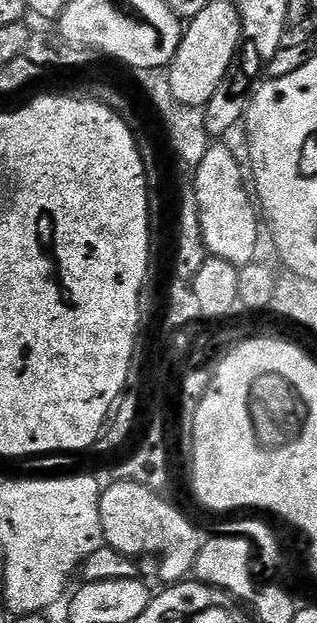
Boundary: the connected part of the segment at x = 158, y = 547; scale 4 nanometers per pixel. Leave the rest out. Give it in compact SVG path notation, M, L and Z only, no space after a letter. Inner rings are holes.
M114 481L101 491L101 522L106 545L129 557L145 559L148 553L161 556L161 577L165 583L186 580L193 573L193 564L203 544L203 536L155 489L134 481Z

